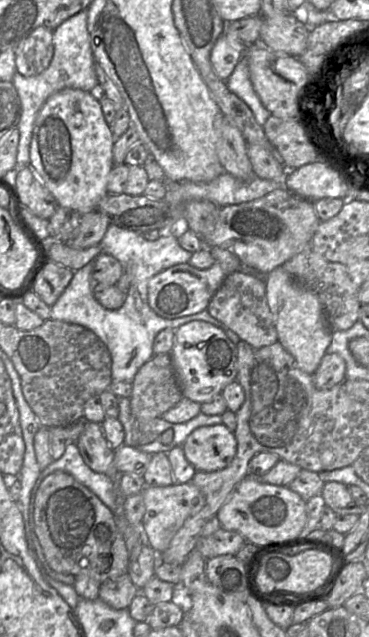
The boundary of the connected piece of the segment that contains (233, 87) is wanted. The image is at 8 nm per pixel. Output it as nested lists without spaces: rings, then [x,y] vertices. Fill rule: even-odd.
[[[245,56],[240,58],[232,74],[225,82],[228,89],[248,105],[257,122],[263,126],[271,113],[264,107],[253,88]]]

